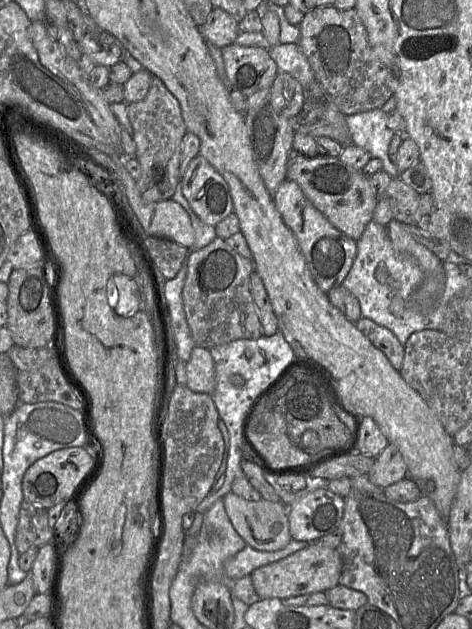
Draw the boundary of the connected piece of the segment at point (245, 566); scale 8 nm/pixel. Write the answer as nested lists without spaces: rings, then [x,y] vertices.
[[[292,539],[284,549],[273,552],[259,551],[248,545],[225,561],[225,573],[232,580],[240,579],[251,575],[255,569],[282,560],[308,545],[308,542]]]

